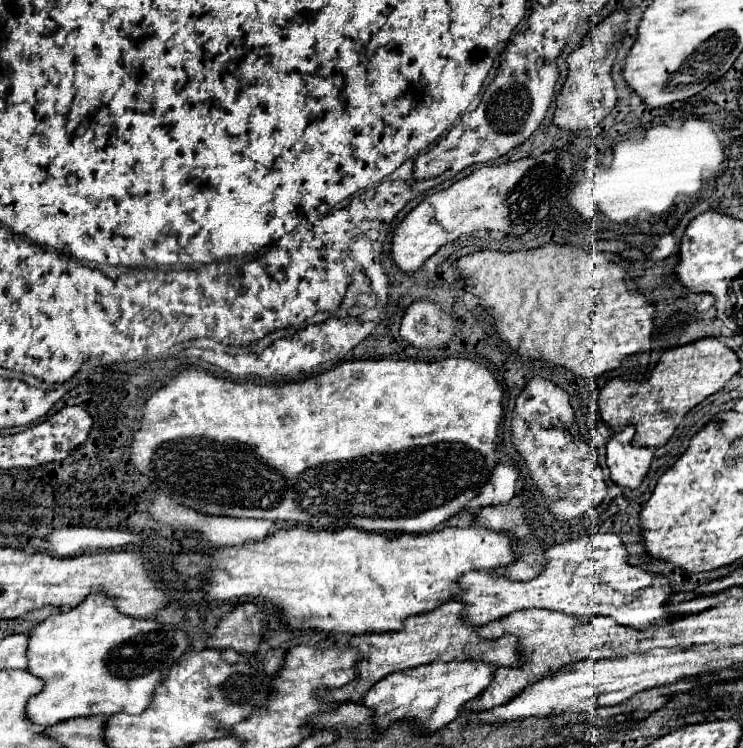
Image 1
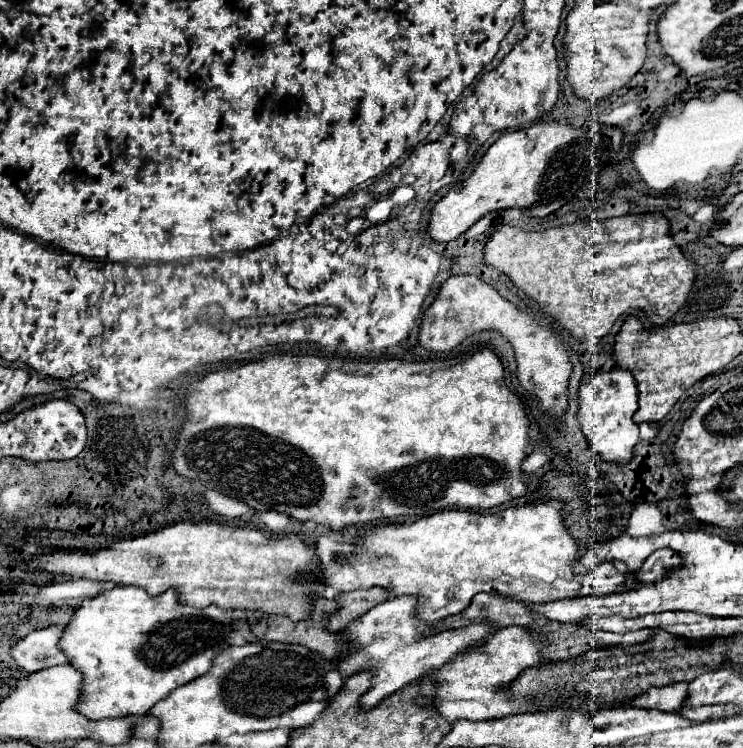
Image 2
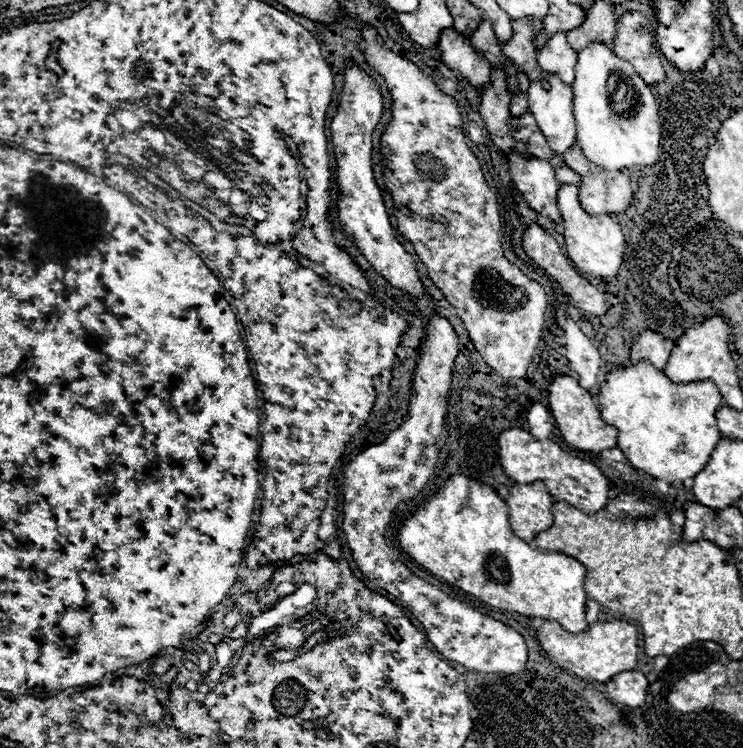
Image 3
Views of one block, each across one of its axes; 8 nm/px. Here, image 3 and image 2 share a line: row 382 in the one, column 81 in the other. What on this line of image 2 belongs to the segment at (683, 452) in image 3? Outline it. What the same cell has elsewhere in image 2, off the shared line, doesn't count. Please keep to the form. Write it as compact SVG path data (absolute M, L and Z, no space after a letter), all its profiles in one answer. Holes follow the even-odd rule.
M114 586L112 590L84 600L66 624L60 644L62 652L70 656L70 664L84 676L78 710L90 720L148 714L148 710L158 700L164 700L174 688L188 684L210 670L214 656L228 646L226 634L230 630L232 620L226 618L226 610L216 606L204 610L182 608L174 590L160 596L148 596L138 586Z

